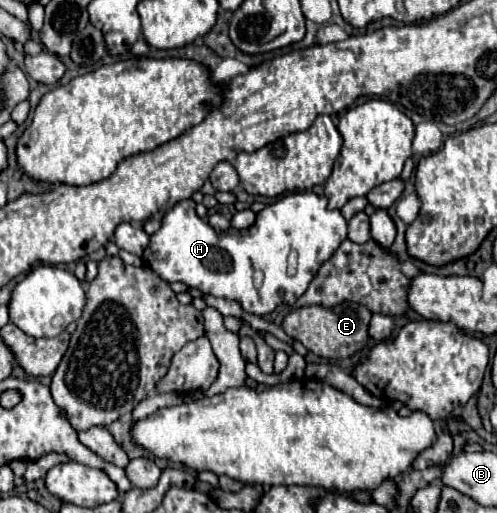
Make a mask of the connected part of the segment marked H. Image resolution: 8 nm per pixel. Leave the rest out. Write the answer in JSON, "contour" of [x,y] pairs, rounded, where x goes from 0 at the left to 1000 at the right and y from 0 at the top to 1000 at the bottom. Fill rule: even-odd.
{"contour":[[[590,374],[569,382],[561,394],[537,402],[517,417],[513,441],[501,448],[461,448],[461,452],[433,452],[429,441],[421,441],[412,429],[404,429],[392,413],[392,394],[388,390],[364,390],[352,398],[324,429],[324,444],[304,460],[296,491],[288,495],[292,519],[300,519],[324,546],[332,550],[368,550],[384,561],[400,561],[412,573],[437,577],[437,581],[461,581],[485,589],[489,604],[533,616],[549,608],[565,589],[577,589],[590,596],[598,581],[606,581],[638,534],[642,519],[666,503],[666,495],[682,483],[682,476],[698,464],[698,433],[686,421],[682,409],[662,409],[658,405],[658,386],[638,382],[634,374]],[[581,491],[598,491],[598,526],[594,534],[577,530],[577,503]],[[525,526],[533,534],[525,561],[517,565],[509,558],[509,530]]]}

